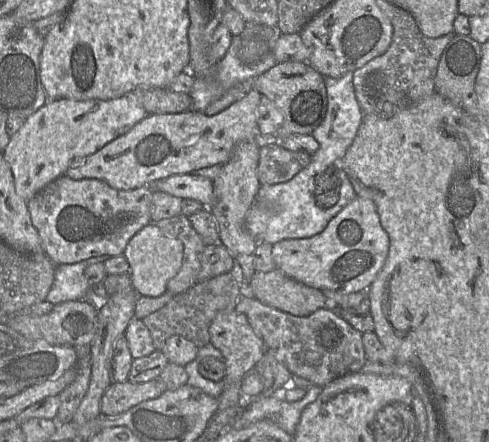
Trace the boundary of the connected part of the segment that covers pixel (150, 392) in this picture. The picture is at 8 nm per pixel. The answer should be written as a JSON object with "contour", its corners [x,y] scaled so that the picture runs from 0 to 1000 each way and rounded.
{"contour":[[[327,851],[288,867],[272,867],[262,860],[231,864],[209,896],[204,932],[209,939],[235,941],[292,907],[323,900],[337,885],[342,878]]]}

